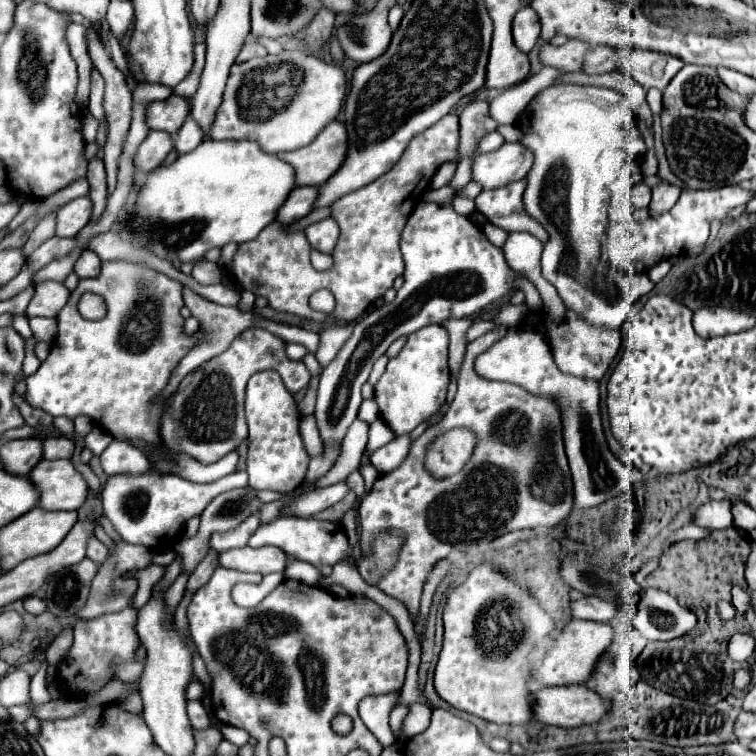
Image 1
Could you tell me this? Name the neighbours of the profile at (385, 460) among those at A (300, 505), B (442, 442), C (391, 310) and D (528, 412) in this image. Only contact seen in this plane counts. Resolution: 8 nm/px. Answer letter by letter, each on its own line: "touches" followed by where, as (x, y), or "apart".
A: apart
B: apart
C: apart
D: touches (399, 463)

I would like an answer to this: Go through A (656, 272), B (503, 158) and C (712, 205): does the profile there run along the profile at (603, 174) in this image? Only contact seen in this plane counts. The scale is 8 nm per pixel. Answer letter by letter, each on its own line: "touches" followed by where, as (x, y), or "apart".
A: touches (649, 277)
B: touches (532, 153)
C: touches (605, 235)

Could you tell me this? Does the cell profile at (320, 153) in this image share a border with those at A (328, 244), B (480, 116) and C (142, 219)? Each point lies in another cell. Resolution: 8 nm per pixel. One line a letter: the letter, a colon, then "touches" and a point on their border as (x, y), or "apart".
A: apart
B: apart
C: touches (291, 168)

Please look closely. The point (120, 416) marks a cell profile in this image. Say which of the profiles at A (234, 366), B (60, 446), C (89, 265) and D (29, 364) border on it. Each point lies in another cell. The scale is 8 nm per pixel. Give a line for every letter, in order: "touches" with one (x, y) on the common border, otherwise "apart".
A: touches (158, 424)
B: apart
C: touches (93, 277)
D: touches (35, 371)

